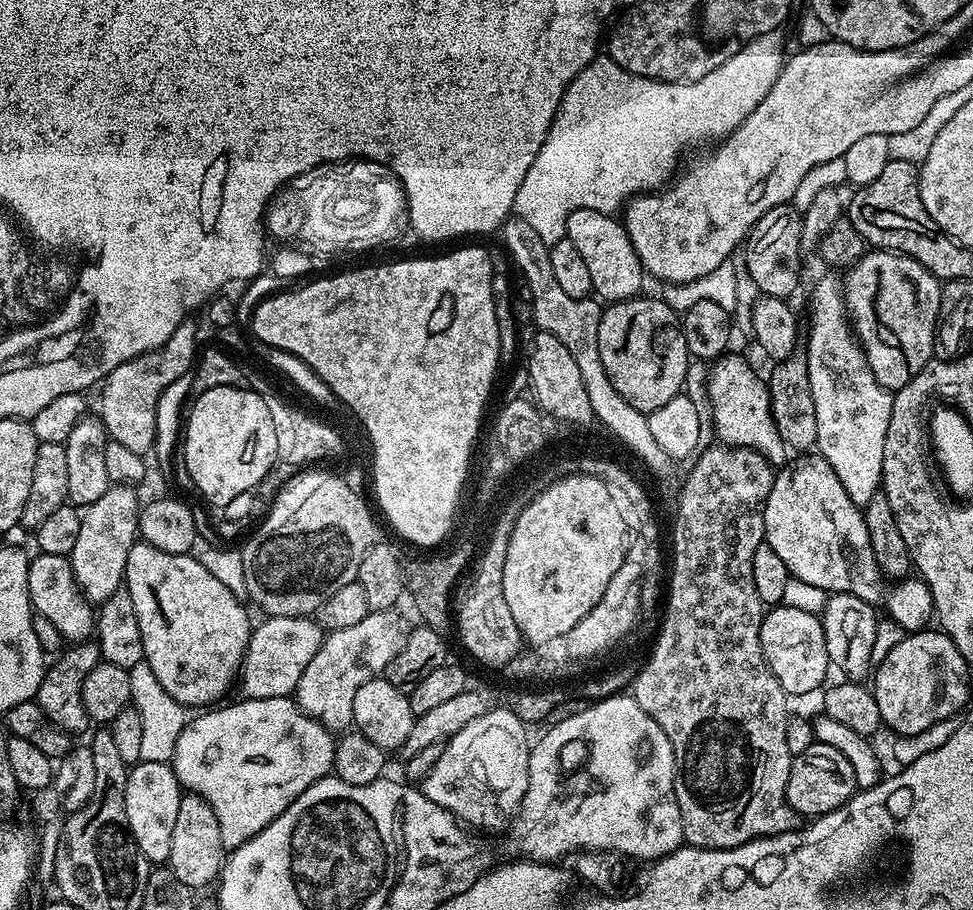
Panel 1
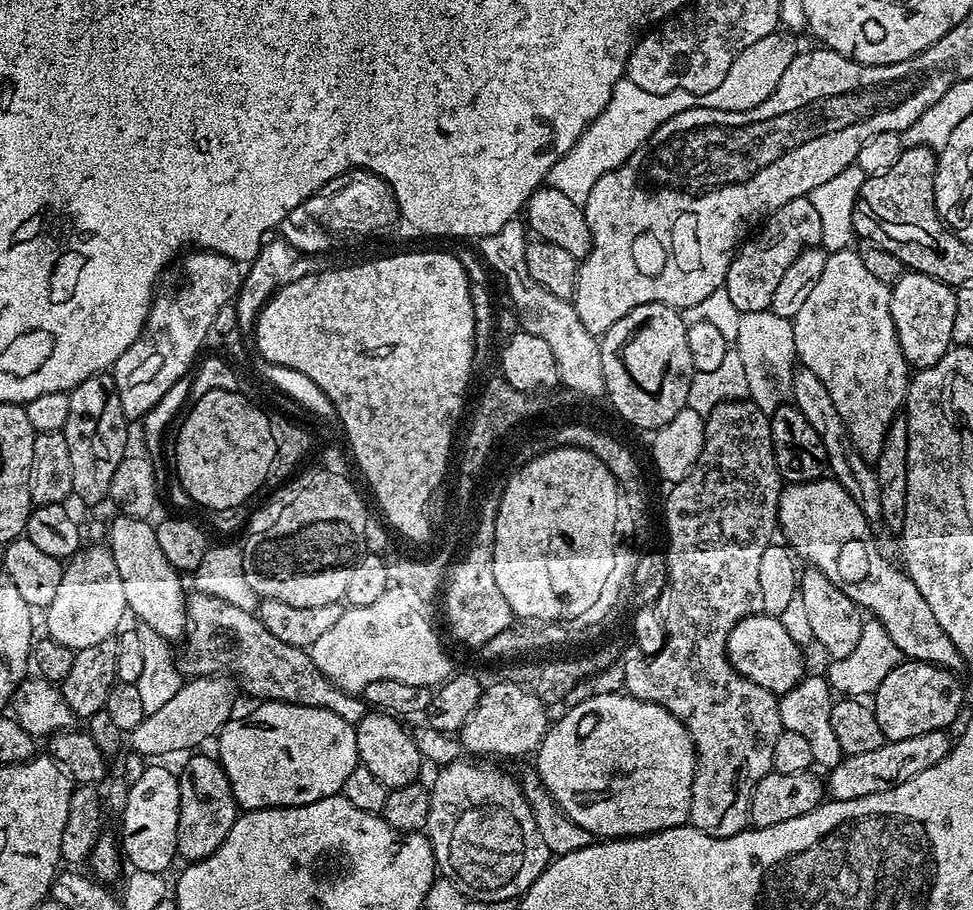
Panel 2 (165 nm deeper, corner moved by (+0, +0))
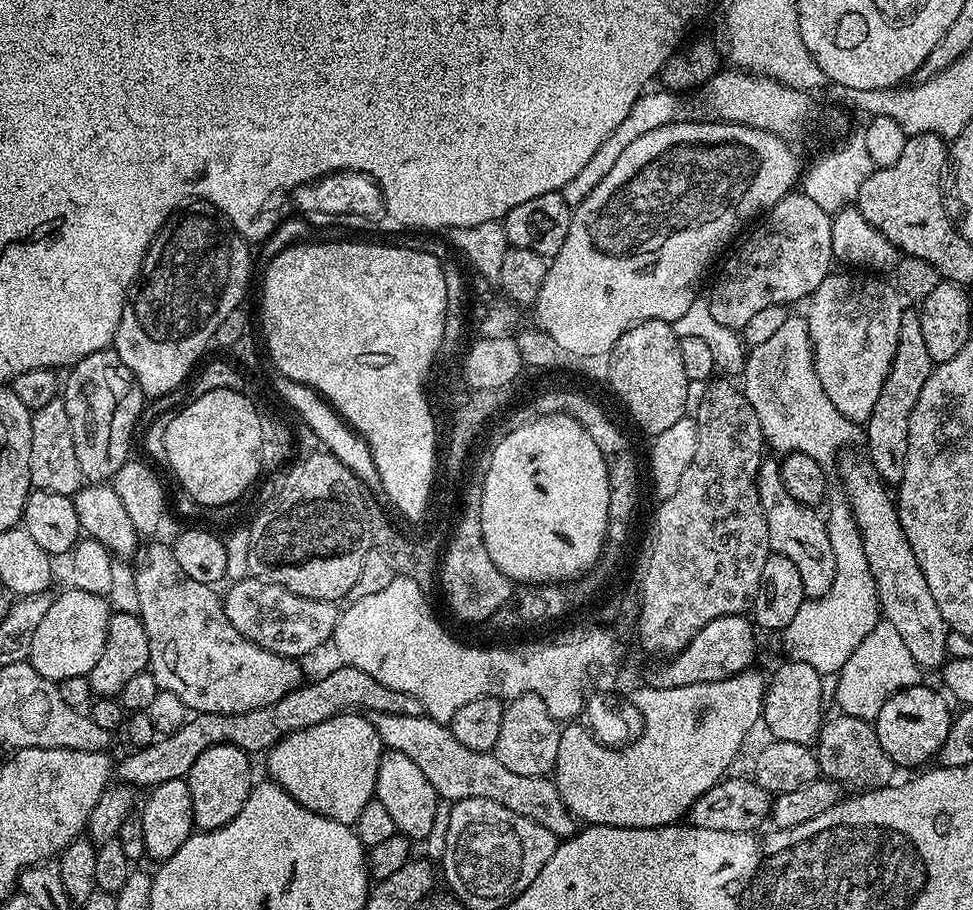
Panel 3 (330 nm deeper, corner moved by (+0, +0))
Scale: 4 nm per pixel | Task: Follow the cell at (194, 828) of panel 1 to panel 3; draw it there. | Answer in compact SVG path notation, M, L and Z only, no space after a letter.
M223 744L210 746L206 754L198 754L198 762L190 766L187 774L190 802L194 806L194 825L201 832L212 832L215 828L226 826L242 810L246 798L252 793L253 757L238 746Z

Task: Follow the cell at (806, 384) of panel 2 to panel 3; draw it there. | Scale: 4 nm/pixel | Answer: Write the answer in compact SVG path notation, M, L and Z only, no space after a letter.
M854 457L845 458L846 503L860 531L866 562L876 583L876 597L880 600L883 619L898 630L899 637L905 642L906 649L910 650L910 655L920 670L936 670L949 655L950 629L938 610L938 602L934 602L934 594L930 594L930 586L926 586L922 566L918 566L918 558L902 530L897 505L893 497L891 500L884 493L884 487L885 481L873 463L856 464Z

